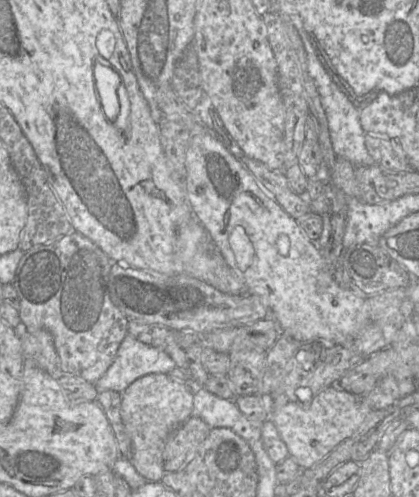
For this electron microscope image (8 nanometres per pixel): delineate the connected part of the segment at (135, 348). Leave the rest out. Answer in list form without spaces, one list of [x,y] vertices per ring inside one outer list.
[[[126,334],[113,363],[94,386],[100,392],[113,390],[120,394],[136,379],[150,373],[166,373],[176,367],[163,350],[146,345]]]

